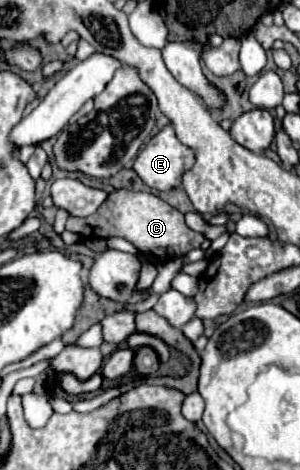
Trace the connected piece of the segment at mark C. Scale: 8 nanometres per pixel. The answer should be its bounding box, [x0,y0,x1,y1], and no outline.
[74,189,204,253]

